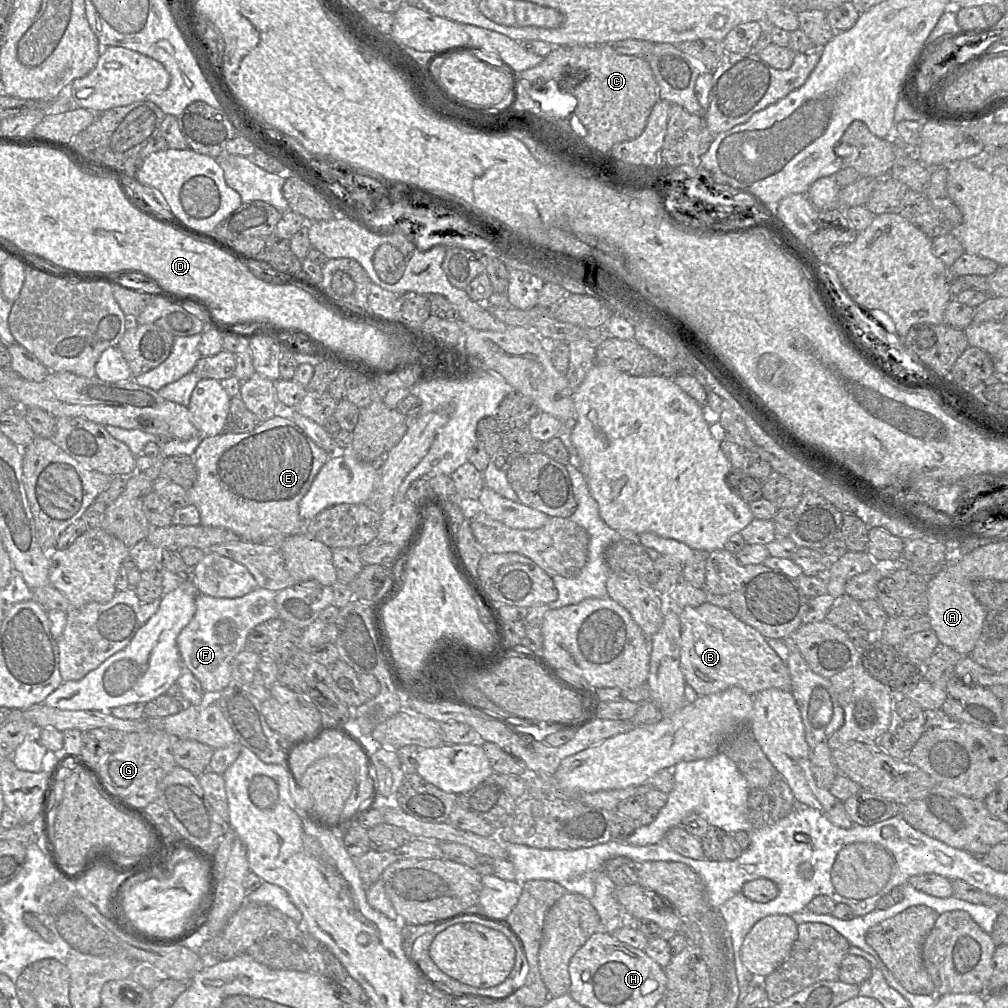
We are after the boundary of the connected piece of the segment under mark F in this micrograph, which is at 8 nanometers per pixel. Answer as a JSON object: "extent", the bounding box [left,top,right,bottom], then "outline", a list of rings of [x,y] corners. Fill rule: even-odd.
{"extent":[177,588,278,696],"outline":[[[257,588],[240,598],[213,598],[198,594],[196,612],[177,638],[182,664],[201,683],[207,696],[219,694],[233,684],[231,662],[245,649],[246,640],[257,625],[278,617],[275,591]]]}

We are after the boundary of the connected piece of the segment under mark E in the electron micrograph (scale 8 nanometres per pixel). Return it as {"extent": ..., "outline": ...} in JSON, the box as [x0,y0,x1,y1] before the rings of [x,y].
{"extent":[188,415,330,546],"outline":[[[288,415],[274,416],[247,433],[201,436],[201,442],[193,455],[197,479],[188,490],[190,504],[198,509],[202,526],[230,530],[240,539],[255,544],[279,546],[285,537],[304,532],[307,521],[299,514],[299,503],[330,456]]]}

